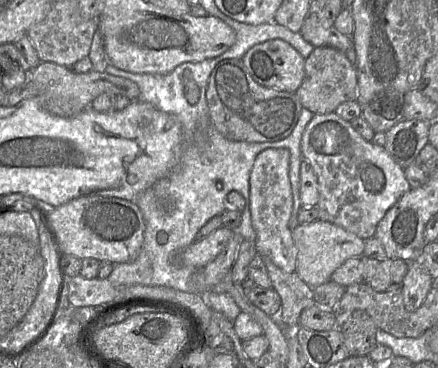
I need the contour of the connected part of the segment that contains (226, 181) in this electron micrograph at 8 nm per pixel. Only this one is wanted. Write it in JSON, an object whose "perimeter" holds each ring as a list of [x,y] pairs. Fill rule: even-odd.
{"perimeter":[[[206,59],[201,62],[185,62],[177,66],[172,72],[165,75],[138,74],[121,70],[108,63],[105,72],[135,82],[140,88],[140,95],[137,100],[150,103],[157,109],[174,114],[182,124],[183,145],[176,167],[165,177],[158,180],[154,185],[139,193],[135,199],[136,204],[141,209],[144,221],[145,232],[144,241],[138,257],[132,262],[113,263],[113,271],[108,280],[115,285],[149,285],[166,286],[177,290],[191,292],[190,277],[195,271],[192,267],[180,266],[179,257],[186,247],[195,241],[200,229],[214,216],[220,215],[224,210],[224,199],[231,191],[237,191],[244,197],[244,209],[240,224],[235,230],[241,240],[254,242],[255,231],[252,227],[251,213],[249,208],[249,180],[251,170],[257,155],[268,148],[286,148],[290,151],[289,180],[291,193],[293,188],[300,188],[300,164],[302,161],[301,137],[302,133],[315,115],[311,111],[303,108],[298,122],[292,132],[284,139],[274,142],[245,142],[231,141],[222,136],[211,124],[209,118],[209,108],[206,101],[206,89],[212,70],[215,68],[215,59]],[[189,70],[191,77],[195,81],[199,94],[196,104],[190,104],[184,95],[183,78],[184,71]]]}

